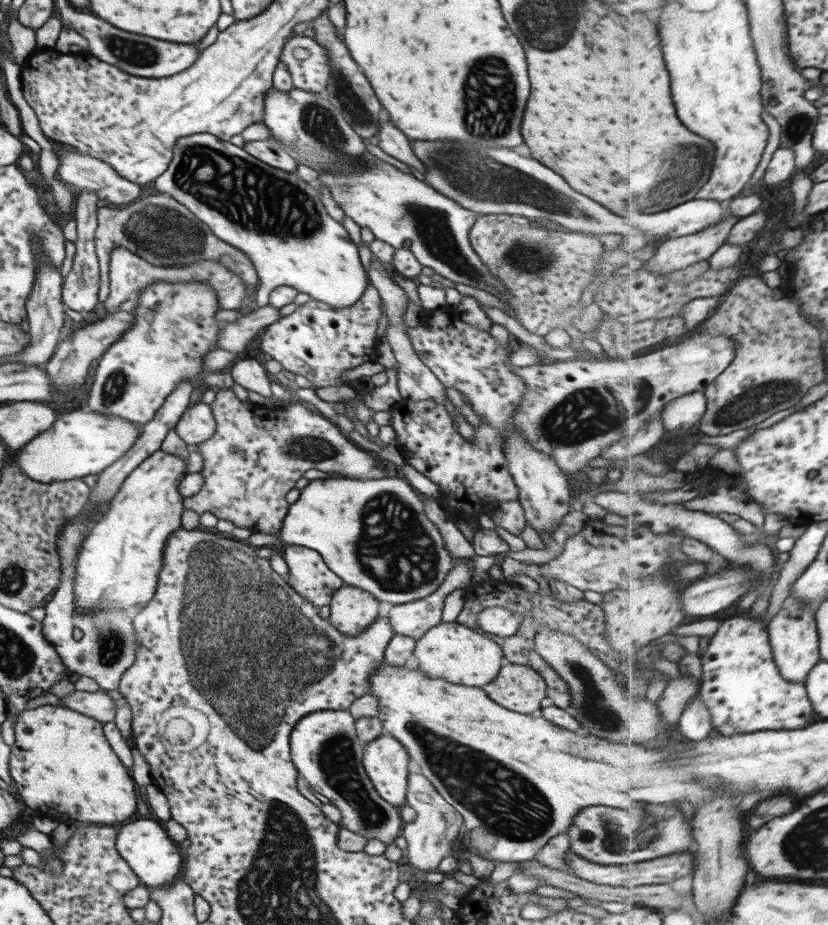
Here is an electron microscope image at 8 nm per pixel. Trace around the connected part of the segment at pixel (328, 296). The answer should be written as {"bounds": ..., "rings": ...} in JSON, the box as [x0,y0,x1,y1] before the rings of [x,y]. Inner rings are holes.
{"bounds":[153,133,367,310],"rings":[[[197,133],[175,141],[172,159],[153,184],[159,194],[168,195],[183,204],[191,214],[207,224],[219,240],[238,248],[251,262],[258,278],[251,310],[267,305],[267,295],[277,286],[291,286],[297,294],[306,294],[334,309],[353,305],[363,296],[367,276],[361,267],[356,246],[341,223],[327,215],[316,184],[303,181],[296,173],[273,168],[247,154],[241,147],[219,140],[212,134]]]}

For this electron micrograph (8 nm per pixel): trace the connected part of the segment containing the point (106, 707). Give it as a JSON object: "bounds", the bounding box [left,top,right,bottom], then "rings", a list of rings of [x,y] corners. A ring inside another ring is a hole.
{"bounds":[59,690,116,723],"rings":[[[74,690],[59,699],[61,707],[70,708],[89,718],[94,718],[97,722],[106,723],[114,719],[116,702],[101,690],[95,692]]]}

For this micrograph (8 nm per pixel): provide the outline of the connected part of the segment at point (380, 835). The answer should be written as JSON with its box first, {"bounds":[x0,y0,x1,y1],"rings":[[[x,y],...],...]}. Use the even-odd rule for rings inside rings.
{"bounds":[288,710,402,846],"rings":[[[316,710],[305,714],[293,725],[288,739],[290,748],[290,760],[295,771],[302,780],[313,789],[314,794],[322,801],[334,806],[341,814],[338,825],[350,830],[352,833],[365,837],[366,840],[376,838],[384,846],[393,843],[402,828],[402,820],[398,810],[382,801],[376,794],[371,782],[369,782],[362,766],[363,742],[359,742],[354,731],[354,718],[347,710]]]}

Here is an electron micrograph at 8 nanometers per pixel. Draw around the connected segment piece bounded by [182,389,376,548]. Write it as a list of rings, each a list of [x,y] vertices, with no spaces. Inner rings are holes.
[[[214,389],[215,396],[211,407],[215,428],[212,435],[190,449],[198,451],[203,457],[203,467],[200,472],[204,478],[197,494],[182,500],[184,508],[193,510],[197,514],[212,512],[218,519],[232,522],[235,527],[248,528],[249,534],[267,534],[273,536],[276,542],[266,544],[277,548],[277,534],[283,517],[288,511],[285,494],[291,490],[296,480],[303,476],[309,468],[327,473],[341,474],[343,477],[368,478],[372,475],[375,459],[365,449],[361,449],[346,435],[339,433],[335,423],[323,417],[319,412],[313,413],[299,403],[293,403],[285,411],[275,407],[265,407],[253,404],[250,401],[237,399],[232,389]]]

